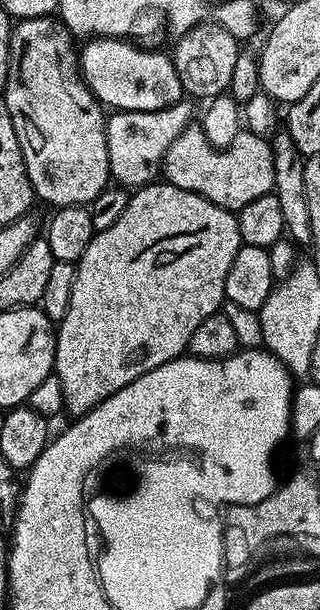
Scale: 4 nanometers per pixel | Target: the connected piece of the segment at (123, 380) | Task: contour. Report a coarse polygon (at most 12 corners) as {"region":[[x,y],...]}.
{"region":[[163,180],[74,264],[65,411],[181,357],[238,220]]}

